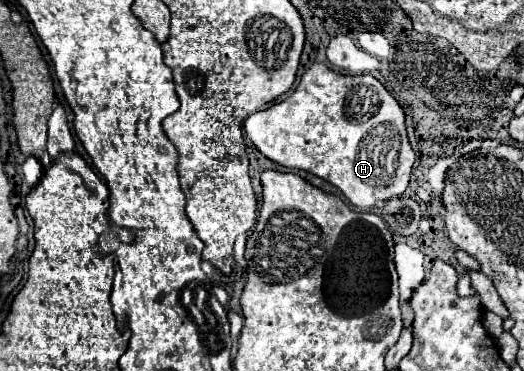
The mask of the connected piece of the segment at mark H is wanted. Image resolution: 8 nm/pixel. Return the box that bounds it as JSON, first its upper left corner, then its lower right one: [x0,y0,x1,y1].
[243,62,415,210]

